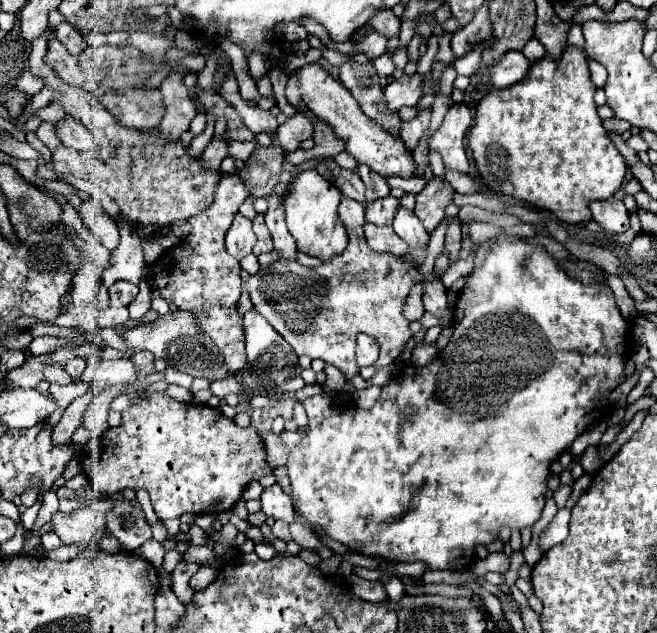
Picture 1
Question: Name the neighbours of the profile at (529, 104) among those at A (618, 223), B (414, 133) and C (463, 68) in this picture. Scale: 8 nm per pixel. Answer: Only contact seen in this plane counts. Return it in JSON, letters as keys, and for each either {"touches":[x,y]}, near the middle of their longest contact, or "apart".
{"A":{"touches":[596,200]},"B":"apart","C":"apart"}

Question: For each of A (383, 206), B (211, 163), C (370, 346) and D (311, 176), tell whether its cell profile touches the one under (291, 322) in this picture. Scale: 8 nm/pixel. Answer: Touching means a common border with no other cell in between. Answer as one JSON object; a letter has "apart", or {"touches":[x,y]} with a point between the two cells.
{"A":{"touches":[364,213]},"B":"apart","C":{"touches":[355,347]},"D":{"touches":[345,230]}}

